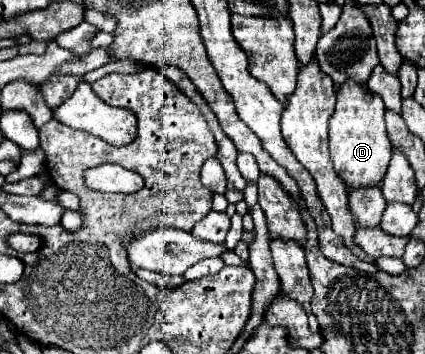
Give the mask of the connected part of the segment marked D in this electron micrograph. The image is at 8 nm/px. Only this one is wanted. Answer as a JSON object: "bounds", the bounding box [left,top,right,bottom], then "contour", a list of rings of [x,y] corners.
{"bounds":[330,84,392,188],"contour":[[[344,84],[338,90],[336,110],[330,118],[330,158],[334,170],[340,174],[344,184],[352,188],[378,186],[386,176],[388,162],[392,158],[392,144],[386,136],[384,126],[384,102],[378,96],[372,96],[360,84]]]}

